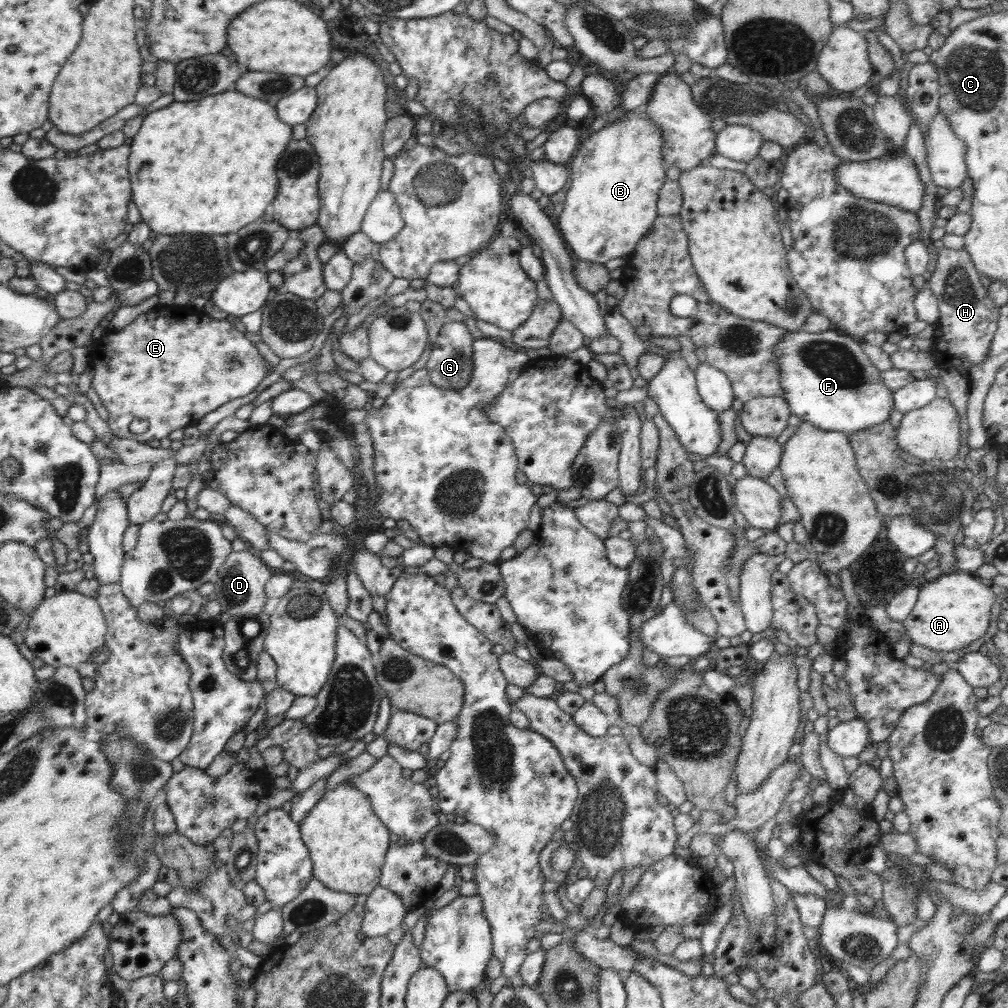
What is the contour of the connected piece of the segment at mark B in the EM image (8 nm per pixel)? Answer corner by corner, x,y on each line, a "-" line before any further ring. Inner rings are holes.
646,110
638,113
628,111
620,119
608,122
582,144
570,161
572,184
564,202
564,210
558,218
558,229
568,248
579,261
592,261
605,265
611,258
628,256
638,241
651,229
658,218
657,203
660,188
667,182
663,149
665,136
660,125
656,125

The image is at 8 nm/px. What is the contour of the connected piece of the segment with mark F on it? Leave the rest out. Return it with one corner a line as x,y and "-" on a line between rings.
835,327
831,328
830,330
817,333
800,332
796,330
794,332
790,332
790,334
784,334
782,342
778,342
778,346
776,346
776,350
774,350
774,357
776,357
776,360
774,361
778,361
778,367
780,367
780,385
782,385
782,389
784,389
784,394
782,394
782,397
786,399
786,403
788,403
788,407
790,407
791,413
797,415
801,421
810,422
818,428
839,433
854,433
858,432
858,430
868,430
868,428
872,428
872,426
878,426
882,423
890,421
891,415
895,410
895,392
892,391
892,389
890,389
890,387
888,387
888,385
886,385
882,379
880,379
881,370
876,367
872,361
870,361
870,357
864,353
862,347
860,346
861,341
859,339
843,334

